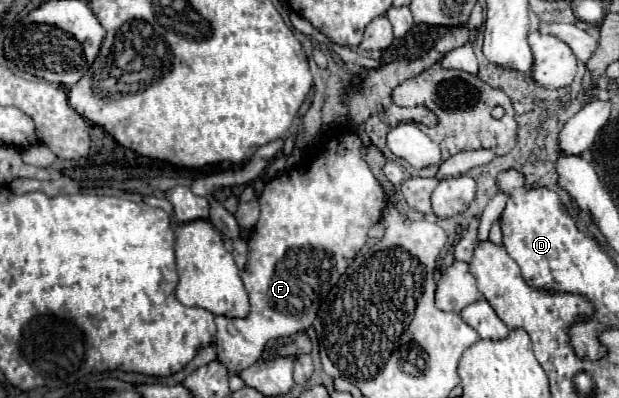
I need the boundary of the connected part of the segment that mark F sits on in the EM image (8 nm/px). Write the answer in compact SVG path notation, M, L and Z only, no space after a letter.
M342 133L332 139L328 147L318 155L318 159L306 169L288 171L266 183L260 197L260 219L252 229L248 241L248 269L242 271L242 279L252 305L250 315L244 319L215 317L217 333L214 345L218 361L228 369L228 375L238 375L242 369L252 367L260 359L264 345L270 339L290 337L296 331L304 331L306 327L310 327L318 313L322 297L328 295L330 287L346 271L356 251L364 247L368 229L380 219L380 213L386 207L386 193L362 159L362 147L364 143L356 133Z

